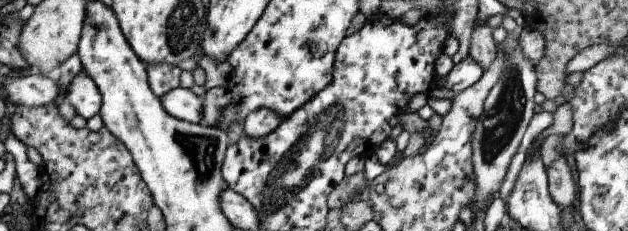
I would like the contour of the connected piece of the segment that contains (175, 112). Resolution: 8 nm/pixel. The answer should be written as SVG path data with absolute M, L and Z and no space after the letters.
M182 87L161 96L160 104L164 112L179 121L198 124L202 118L202 102L189 89Z

